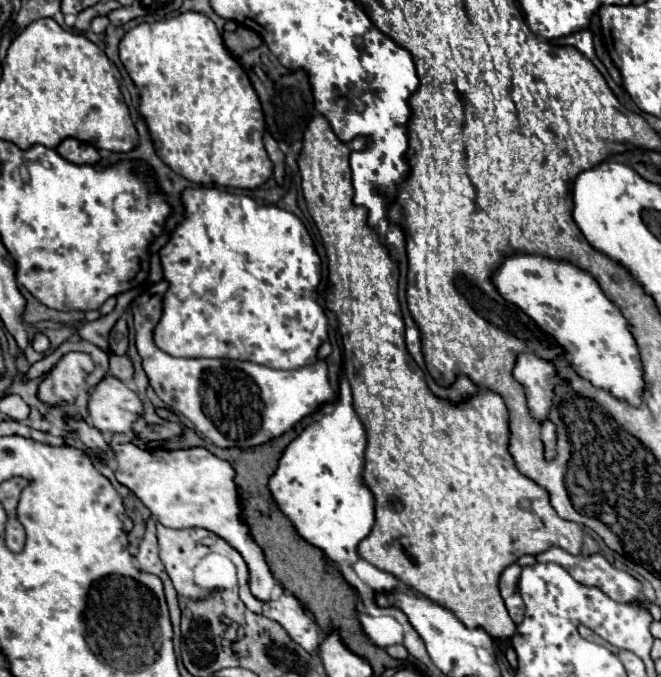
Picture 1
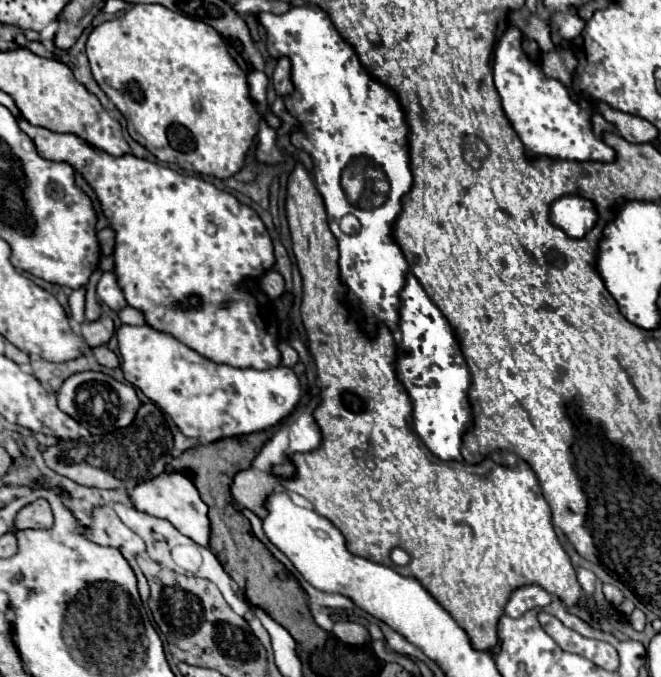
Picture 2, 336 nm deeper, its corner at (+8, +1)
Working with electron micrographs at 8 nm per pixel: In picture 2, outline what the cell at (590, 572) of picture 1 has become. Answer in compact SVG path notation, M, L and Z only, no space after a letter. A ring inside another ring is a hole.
M528 584L528 586L520 586L516 588L506 604L504 614L512 616L512 618L520 618L526 610L532 608L542 608L552 602L553 596L546 592L544 588L540 588L538 584Z

